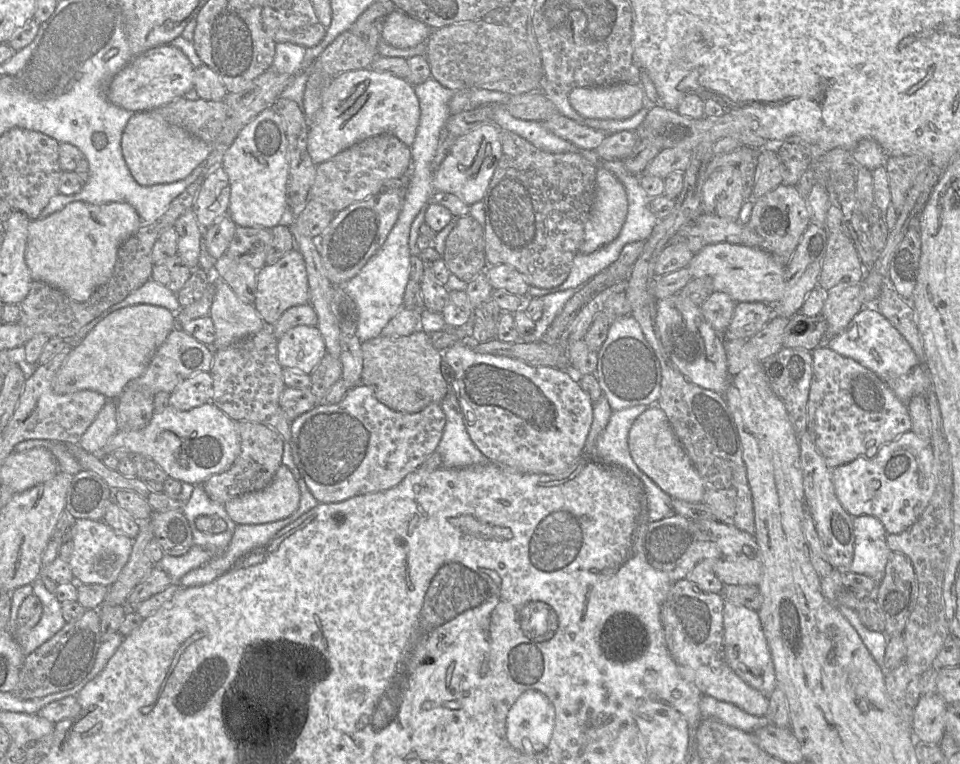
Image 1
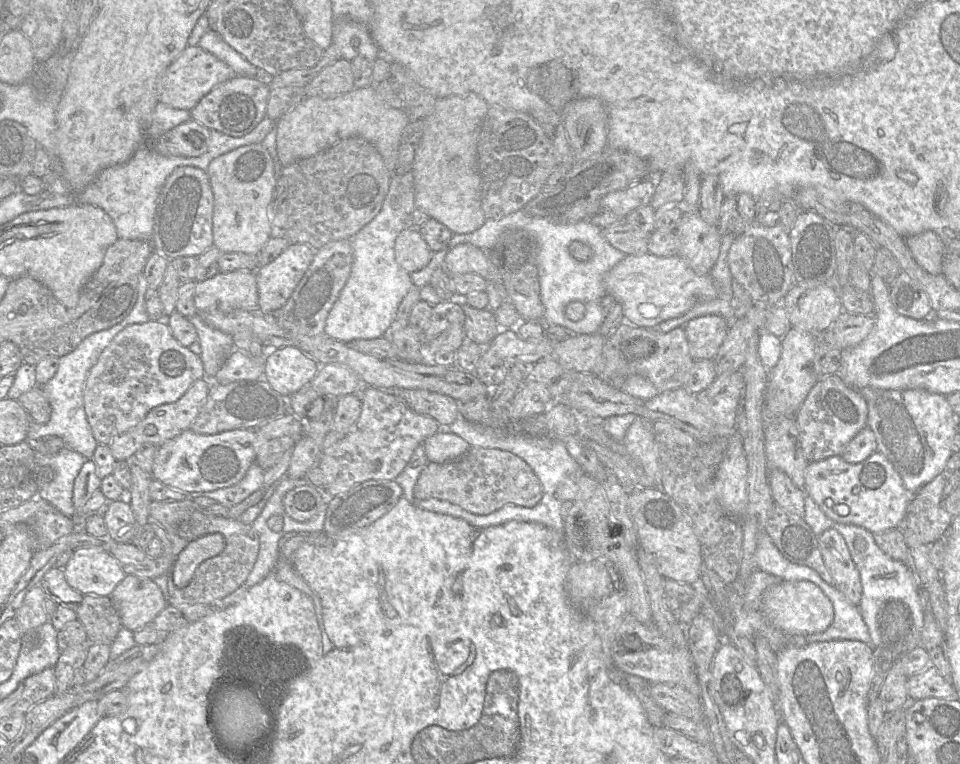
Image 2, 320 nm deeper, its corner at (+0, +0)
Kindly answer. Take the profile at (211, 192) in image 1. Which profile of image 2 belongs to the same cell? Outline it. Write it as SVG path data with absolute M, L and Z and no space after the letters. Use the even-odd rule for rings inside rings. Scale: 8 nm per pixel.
M177 167L166 179L157 200L151 243L153 253L168 260L198 257L213 246L214 198L207 172L195 167Z

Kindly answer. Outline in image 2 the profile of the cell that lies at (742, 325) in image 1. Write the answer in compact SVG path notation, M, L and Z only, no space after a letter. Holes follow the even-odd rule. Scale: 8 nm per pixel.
M705 315L689 321L685 326L685 334L689 353L696 362L712 360L730 328L730 323L719 315Z

